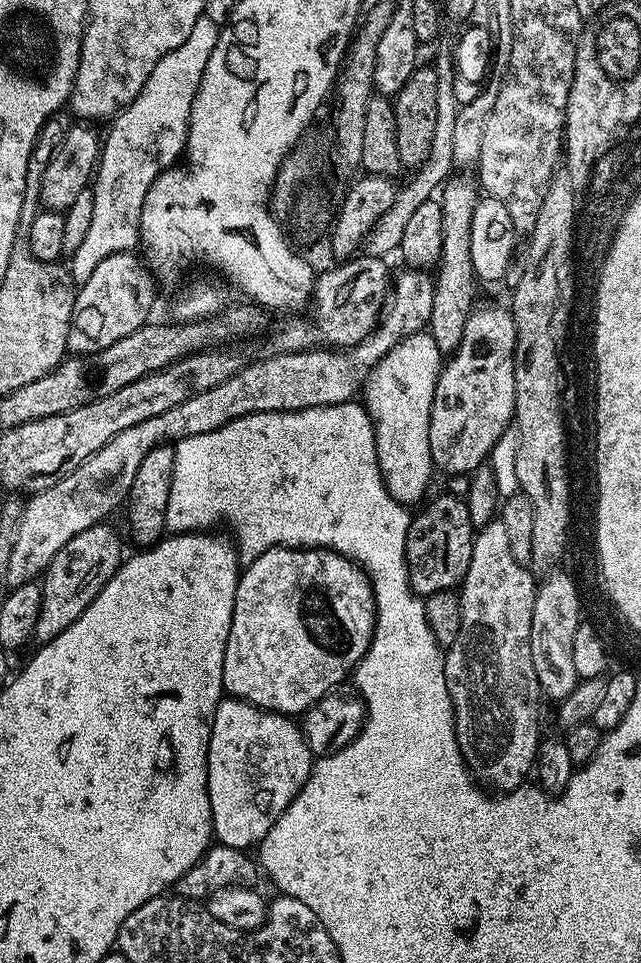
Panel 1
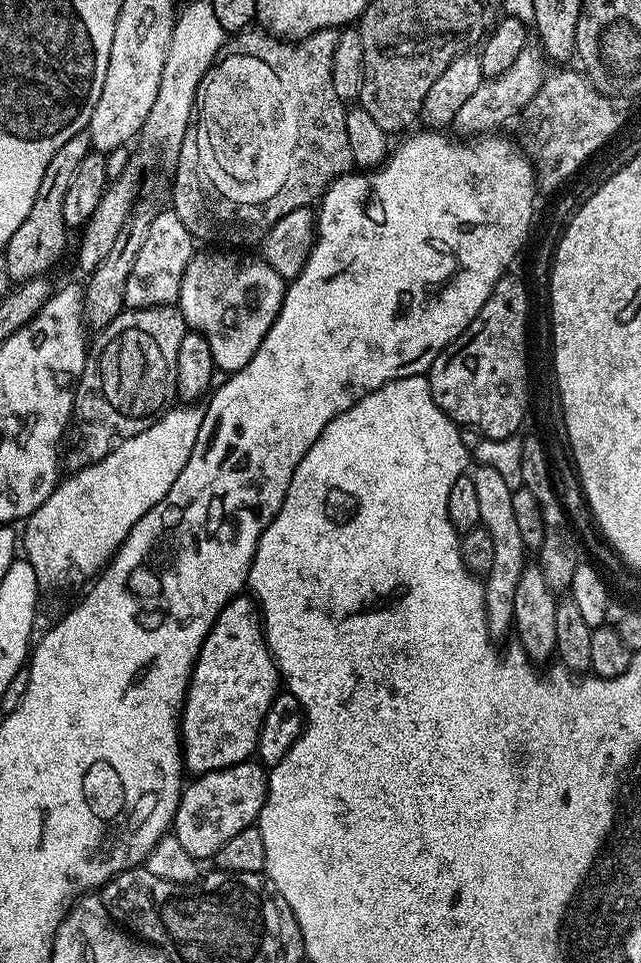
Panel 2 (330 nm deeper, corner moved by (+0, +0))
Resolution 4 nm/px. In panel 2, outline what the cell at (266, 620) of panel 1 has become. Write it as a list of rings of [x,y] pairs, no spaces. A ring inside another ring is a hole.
[[[247,595],[234,596],[224,605],[207,647],[200,647],[192,678],[188,681],[188,697],[184,700],[180,718],[180,738],[184,767],[192,774],[217,772],[220,768],[245,763],[255,753],[260,727],[278,693],[278,669],[264,640],[262,612],[257,601]]]

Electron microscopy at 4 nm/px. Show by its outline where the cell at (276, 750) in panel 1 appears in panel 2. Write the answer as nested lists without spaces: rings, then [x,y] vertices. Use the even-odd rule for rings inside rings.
[[[245,762],[197,775],[193,780],[196,781],[193,784],[191,781],[181,791],[174,834],[194,859],[204,862],[207,856],[208,859],[215,857],[216,852],[234,838],[234,834],[253,827],[259,821],[268,795],[268,778],[259,763]]]

